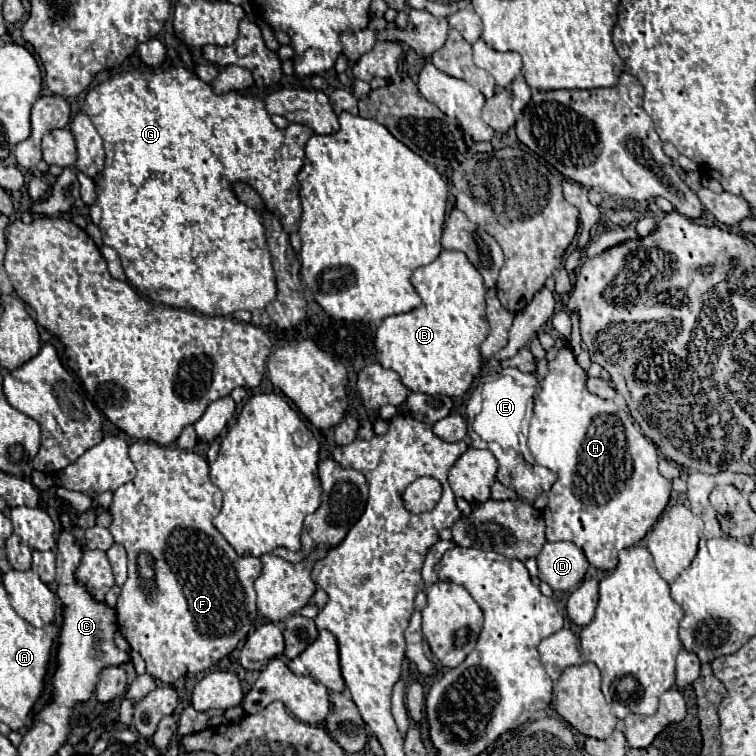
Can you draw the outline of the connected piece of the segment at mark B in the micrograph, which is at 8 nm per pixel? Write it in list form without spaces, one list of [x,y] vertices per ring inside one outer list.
[[[443,250],[437,260],[427,266],[421,266],[413,272],[411,284],[415,286],[417,294],[421,296],[423,304],[417,310],[407,314],[389,316],[377,328],[375,348],[377,360],[383,368],[395,370],[401,376],[401,382],[411,392],[425,392],[425,394],[447,394],[447,396],[463,396],[475,376],[481,372],[481,354],[479,346],[489,334],[489,324],[485,320],[485,292],[483,278],[479,270],[467,260],[463,252],[457,250]]]

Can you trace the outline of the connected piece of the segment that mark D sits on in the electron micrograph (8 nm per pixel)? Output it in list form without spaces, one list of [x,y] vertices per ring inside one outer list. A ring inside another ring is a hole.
[[[547,542],[537,556],[537,566],[541,580],[553,590],[567,592],[583,582],[589,562],[573,542]]]

